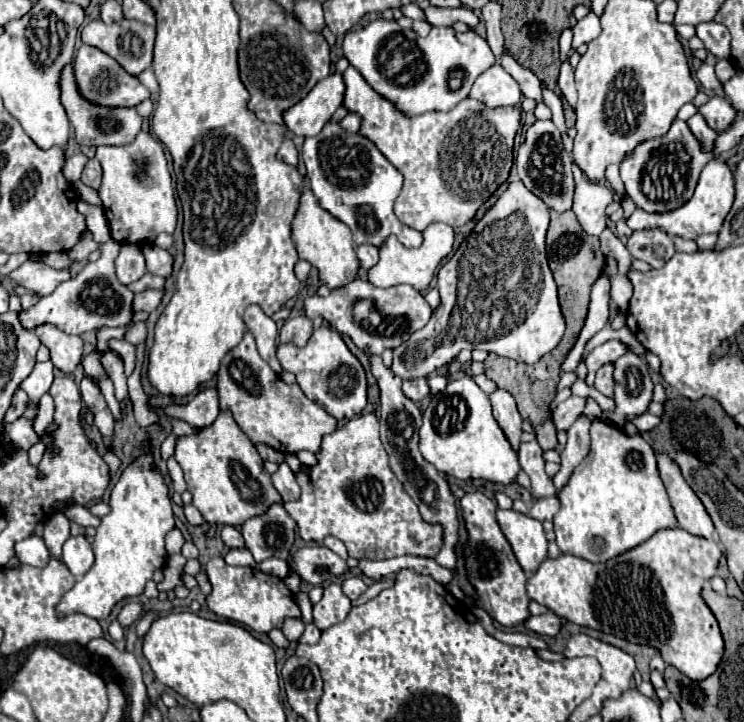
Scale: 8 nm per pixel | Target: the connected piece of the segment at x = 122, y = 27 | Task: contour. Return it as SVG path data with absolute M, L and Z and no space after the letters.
M95 19L91 23L87 23L81 31L81 39L85 45L97 47L103 53L111 55L127 73L131 75L139 75L143 69L151 67L153 61L153 41L155 41L155 27L139 23L139 21L131 21L131 19L121 19L117 23L105 25L101 19Z

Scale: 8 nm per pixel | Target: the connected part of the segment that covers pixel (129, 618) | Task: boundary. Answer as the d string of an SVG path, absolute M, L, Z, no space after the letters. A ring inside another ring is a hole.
M127 603L121 607L121 613L117 615L117 621L121 623L121 627L129 627L131 623L135 623L143 613L141 603Z

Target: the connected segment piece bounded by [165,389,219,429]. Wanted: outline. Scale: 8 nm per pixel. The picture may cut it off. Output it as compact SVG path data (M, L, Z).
M205 389L195 395L195 399L187 405L169 405L165 413L177 419L183 419L199 429L209 427L219 417L219 399L217 389Z

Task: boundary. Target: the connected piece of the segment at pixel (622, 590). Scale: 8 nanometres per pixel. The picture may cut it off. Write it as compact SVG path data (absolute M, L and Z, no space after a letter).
M681 527L661 529L645 543L613 557L607 563L591 563L575 555L545 559L543 565L527 579L527 593L533 601L545 605L549 611L571 623L625 637L631 643L655 647L667 665L677 667L693 681L701 681L717 669L723 657L723 639L717 619L701 599L703 583L717 573L719 559L721 549L715 541L695 537Z

